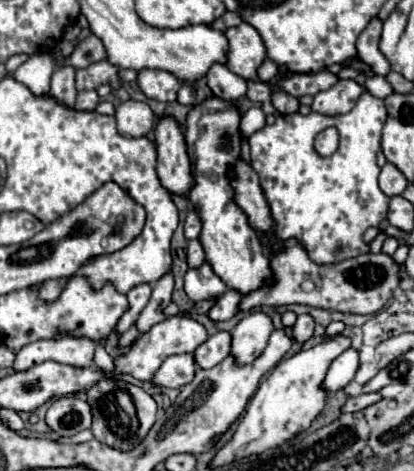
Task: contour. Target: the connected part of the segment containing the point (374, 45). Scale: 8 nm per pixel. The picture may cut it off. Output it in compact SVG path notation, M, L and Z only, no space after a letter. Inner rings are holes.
M372 18L372 22L366 26L366 30L358 36L356 50L358 50L358 60L364 62L372 74L386 76L390 72L390 64L378 48L380 34L382 34L382 22L378 18Z

